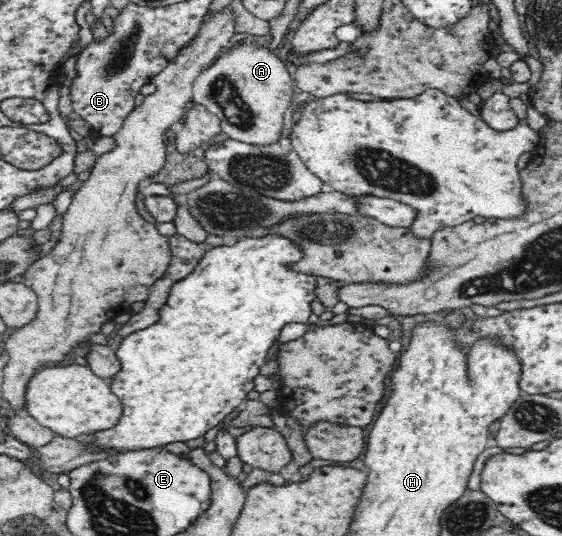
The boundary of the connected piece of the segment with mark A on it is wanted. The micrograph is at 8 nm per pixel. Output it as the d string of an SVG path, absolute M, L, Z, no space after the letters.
M254 36L237 37L230 47L223 50L222 54L220 54L206 69L203 69L196 77L193 84L193 100L204 106L210 113L216 114L216 117L218 117L221 123L221 131L228 135L230 139L244 142L245 144L252 144L253 146L268 146L268 144L272 145L272 142L278 142L281 139L282 130L284 129L283 116L285 110L290 106L290 100L292 100L294 95L292 93L292 88L294 88L295 82L290 77L290 73L288 73L284 62L274 54L274 51L270 51L267 43L262 45L258 43L258 39L256 41L253 40L253 37Z

